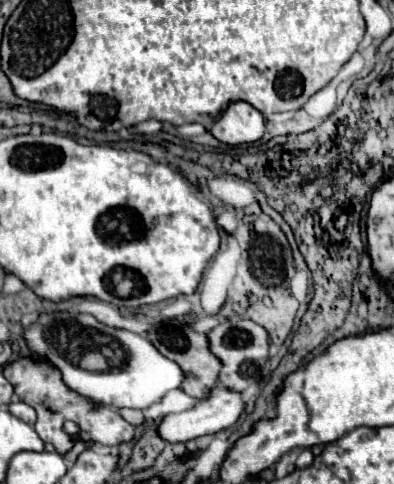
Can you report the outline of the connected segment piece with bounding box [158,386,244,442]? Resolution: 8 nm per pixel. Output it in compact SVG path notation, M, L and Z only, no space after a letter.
M214 386L210 390L208 398L198 400L194 408L178 412L178 414L168 414L158 424L158 436L164 442L186 442L186 440L192 440L192 438L198 438L198 436L204 436L204 434L214 434L214 432L220 432L220 430L232 426L238 420L238 416L242 414L242 410L244 410L244 402L240 400L240 394Z

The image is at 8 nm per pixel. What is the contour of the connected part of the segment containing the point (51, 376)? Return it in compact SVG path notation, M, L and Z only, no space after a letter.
M16 360L4 366L6 380L14 386L14 392L18 398L26 404L30 404L38 412L38 420L34 430L44 442L52 442L56 446L58 454L64 454L72 448L74 438L68 436L62 430L62 424L66 420L76 422L82 428L82 438L84 440L94 440L104 446L118 446L120 442L128 442L134 436L134 426L128 424L116 410L112 408L96 408L88 404L80 394L72 392L64 382L62 376L56 368L52 368L48 362L34 362L34 360Z

